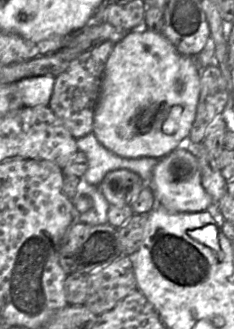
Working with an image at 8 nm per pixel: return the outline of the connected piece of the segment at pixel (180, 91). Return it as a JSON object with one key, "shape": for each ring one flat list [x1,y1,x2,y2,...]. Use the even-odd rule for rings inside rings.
{"shape":[[148,29,130,30,126,36,115,43,107,59,100,96,95,108,92,133,98,141,108,150,124,158,153,157,161,159,179,147,184,138,188,138,195,119,196,108,200,96,200,67,195,57,181,54,176,47,162,33,156,33]]}

